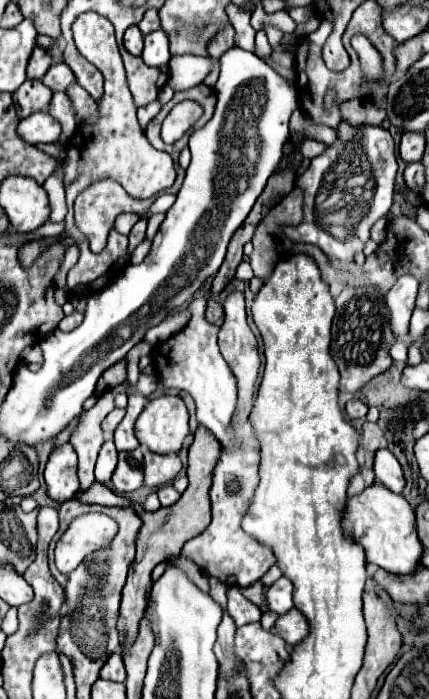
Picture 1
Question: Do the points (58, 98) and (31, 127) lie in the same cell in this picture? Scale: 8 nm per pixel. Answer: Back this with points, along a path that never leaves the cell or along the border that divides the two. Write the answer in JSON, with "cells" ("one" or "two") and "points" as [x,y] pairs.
{"cells":"two","points":[[48,112],[49,115],[53,116],[53,119],[56,119],[62,125],[62,137],[60,138],[59,142]]}

